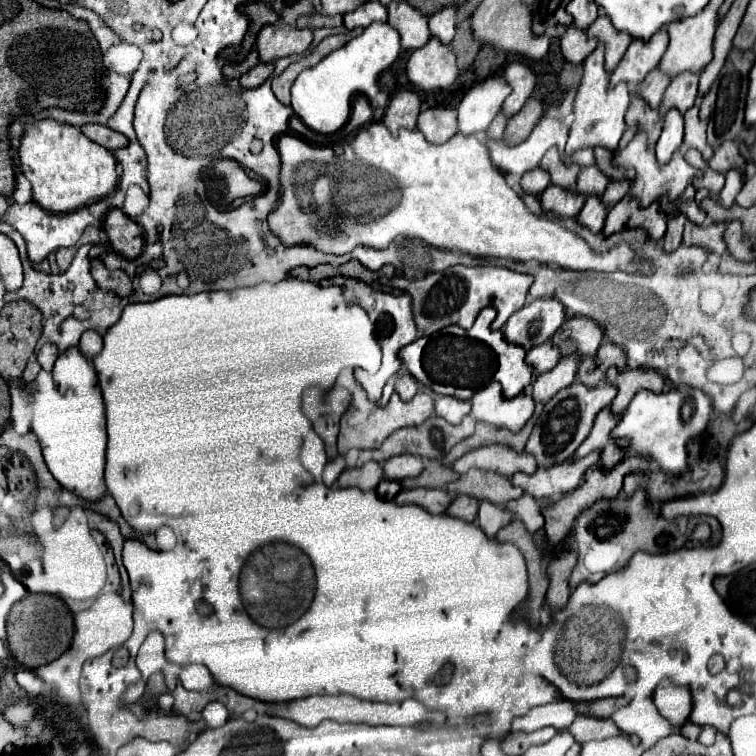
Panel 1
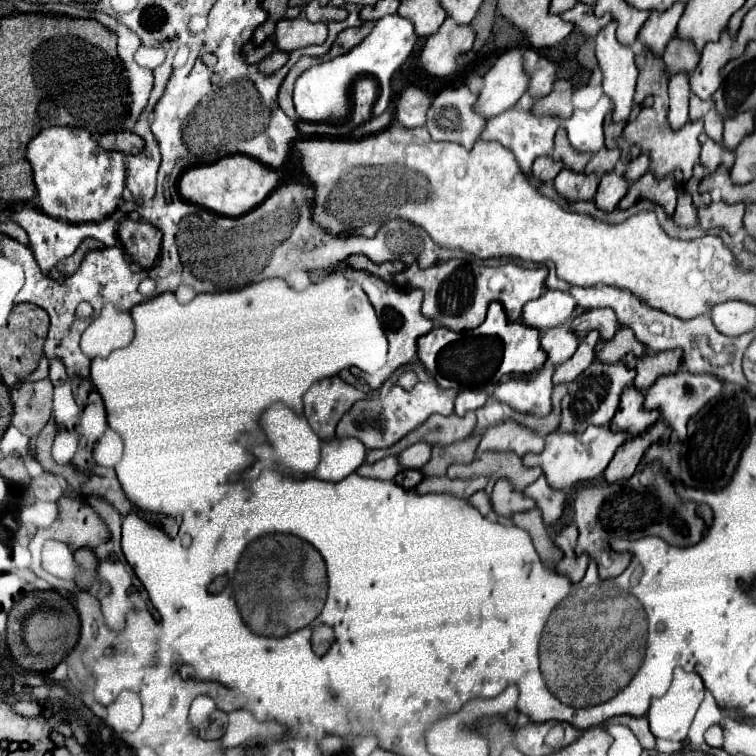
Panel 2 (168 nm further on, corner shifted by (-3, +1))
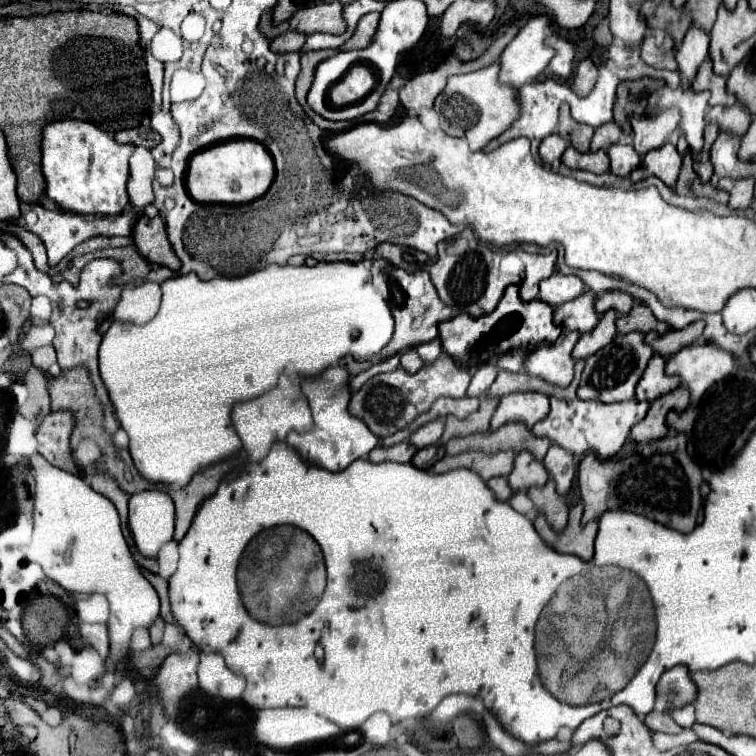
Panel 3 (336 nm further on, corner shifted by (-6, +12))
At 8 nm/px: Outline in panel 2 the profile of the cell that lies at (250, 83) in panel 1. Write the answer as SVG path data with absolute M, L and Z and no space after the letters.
M272 51L268 57L264 57L258 67L262 73L276 73L280 67L286 65L290 53L284 53L284 51Z

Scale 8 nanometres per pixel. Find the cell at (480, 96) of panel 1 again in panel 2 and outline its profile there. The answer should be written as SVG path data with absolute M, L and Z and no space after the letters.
M524 47L510 49L484 75L484 87L476 101L476 111L486 119L500 115L528 91L530 73L524 67Z

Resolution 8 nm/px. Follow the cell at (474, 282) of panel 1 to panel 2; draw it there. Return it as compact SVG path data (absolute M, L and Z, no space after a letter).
M448 259L426 269L416 269L414 277L410 277L410 285L424 291L422 315L432 319L436 327L448 327L456 333L462 333L474 329L484 321L488 305L492 301L500 301L508 313L508 319L518 321L522 315L522 307L530 299L540 297L540 293L544 291L546 275L546 267L526 269L512 263L500 267L486 267L476 265L468 259Z

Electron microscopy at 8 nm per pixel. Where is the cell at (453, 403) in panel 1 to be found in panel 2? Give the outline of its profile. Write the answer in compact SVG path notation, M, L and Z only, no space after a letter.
M462 391L456 399L454 413L462 417L468 411L476 411L486 403L486 399L488 399L488 393L484 393L484 391Z

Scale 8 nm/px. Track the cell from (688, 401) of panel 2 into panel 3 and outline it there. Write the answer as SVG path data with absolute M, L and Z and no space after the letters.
M699 342L689 348L683 348L667 360L667 376L679 376L681 386L691 394L691 404L703 396L703 392L715 382L727 378L735 370L735 358L715 348L713 344Z

